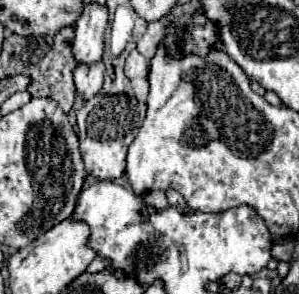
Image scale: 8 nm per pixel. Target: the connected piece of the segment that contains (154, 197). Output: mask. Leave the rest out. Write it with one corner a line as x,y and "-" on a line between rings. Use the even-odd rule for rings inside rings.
152,189
152,191
144,193
142,197
144,197
144,203
150,205
150,207
156,207
156,209
164,209
164,207
168,207
166,195
164,195
160,189

